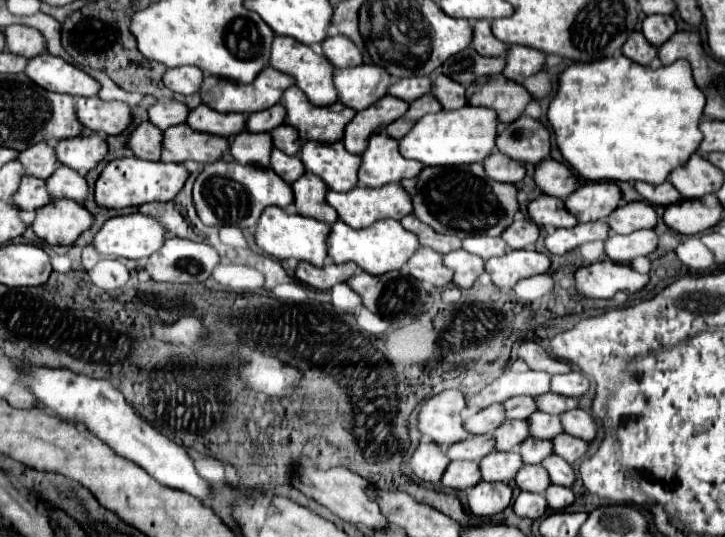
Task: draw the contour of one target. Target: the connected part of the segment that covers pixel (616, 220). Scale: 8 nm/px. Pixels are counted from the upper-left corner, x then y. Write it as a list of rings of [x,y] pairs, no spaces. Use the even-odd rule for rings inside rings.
[[[644,200],[620,204],[608,216],[608,226],[616,234],[628,234],[628,232],[634,232],[640,228],[654,228],[656,226],[654,206]]]

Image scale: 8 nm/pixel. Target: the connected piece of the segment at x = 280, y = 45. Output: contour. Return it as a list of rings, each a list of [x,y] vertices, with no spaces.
[[[274,36],[272,50],[270,50],[270,66],[292,76],[296,86],[308,96],[312,104],[334,104],[336,102],[336,88],[332,88],[332,72],[334,66],[322,56],[310,50],[310,46],[300,44],[288,36]]]

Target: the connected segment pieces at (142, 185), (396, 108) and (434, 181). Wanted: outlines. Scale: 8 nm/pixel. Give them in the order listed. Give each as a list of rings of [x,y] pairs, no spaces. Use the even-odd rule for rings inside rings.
[[[116,158],[106,164],[102,174],[98,176],[94,184],[94,200],[102,208],[110,210],[122,210],[122,208],[132,208],[132,206],[142,206],[146,202],[166,202],[180,192],[188,178],[188,172],[182,164],[164,164],[164,162],[152,162],[152,160],[142,160],[142,158]]]
[[[386,94],[366,110],[356,112],[356,116],[346,124],[346,130],[344,130],[342,142],[346,150],[350,154],[364,152],[364,144],[368,144],[368,136],[382,132],[384,124],[400,118],[404,114],[404,108],[408,108],[404,100]]]
[[[482,164],[466,166],[426,166],[416,176],[412,192],[414,216],[428,224],[440,234],[452,234],[458,238],[468,236],[500,236],[508,224],[512,224],[514,214],[518,212],[516,186],[488,180],[484,176]]]

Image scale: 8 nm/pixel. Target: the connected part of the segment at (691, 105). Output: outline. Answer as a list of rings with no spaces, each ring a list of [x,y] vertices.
[[[612,56],[588,64],[574,62],[566,66],[558,76],[558,92],[548,106],[546,118],[554,130],[562,158],[584,180],[642,180],[662,184],[676,164],[684,164],[684,160],[698,150],[698,142],[702,140],[698,122],[704,104],[704,94],[694,84],[692,70],[686,60],[676,60],[670,66],[652,70],[628,60],[626,56]]]

